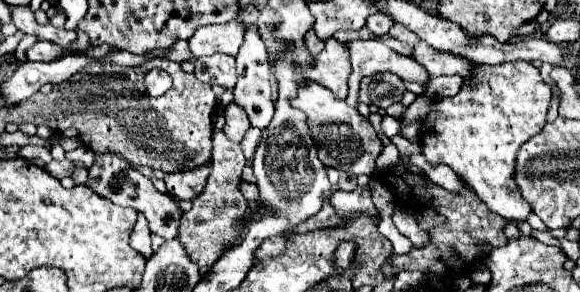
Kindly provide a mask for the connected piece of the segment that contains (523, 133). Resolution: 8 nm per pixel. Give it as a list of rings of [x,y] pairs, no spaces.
[[[510,61],[500,65],[472,65],[472,75],[462,83],[460,91],[454,97],[432,101],[430,113],[424,117],[422,155],[430,165],[448,165],[486,203],[492,213],[498,213],[506,219],[524,221],[532,209],[520,195],[514,181],[516,153],[532,135],[540,133],[540,129],[544,127],[550,101],[550,87],[542,81],[540,71],[532,63]]]

